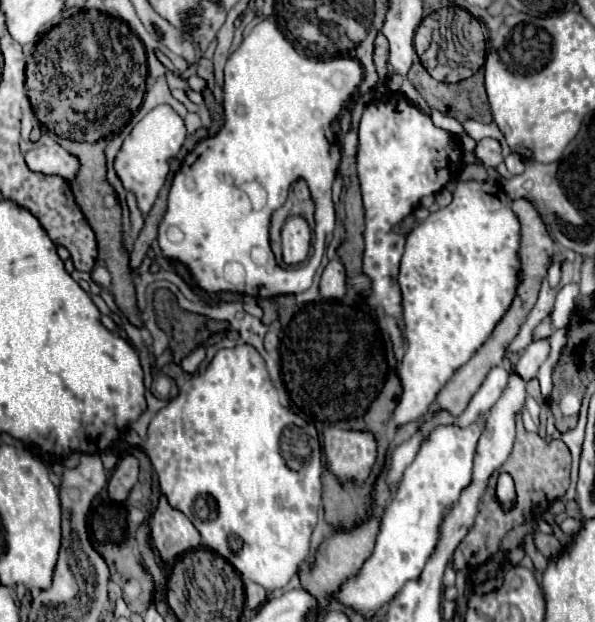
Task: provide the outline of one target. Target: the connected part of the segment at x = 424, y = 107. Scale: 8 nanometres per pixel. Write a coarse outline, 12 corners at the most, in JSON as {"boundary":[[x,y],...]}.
{"boundary":[[403,84],[399,92],[404,92],[411,103],[430,115],[428,104],[421,98],[412,84]]}

